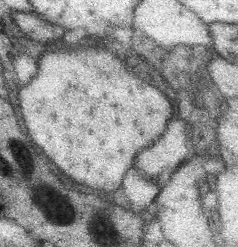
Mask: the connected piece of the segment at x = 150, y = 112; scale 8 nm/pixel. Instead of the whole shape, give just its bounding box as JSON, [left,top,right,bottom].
[17,42,172,194]

